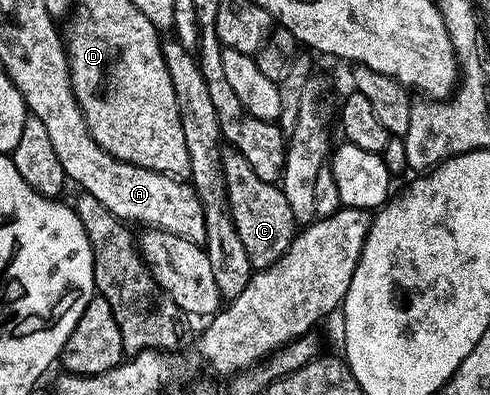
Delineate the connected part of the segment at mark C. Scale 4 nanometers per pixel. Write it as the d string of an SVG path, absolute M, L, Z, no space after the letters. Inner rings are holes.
M225 152L221 169L225 175L228 210L238 231L238 239L242 239L242 247L246 247L253 270L270 267L288 250L298 232L298 222L290 203L286 203L284 190L279 184L258 179L241 153Z

